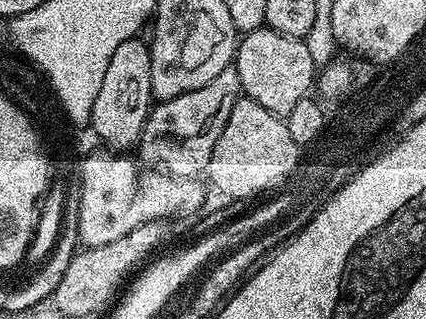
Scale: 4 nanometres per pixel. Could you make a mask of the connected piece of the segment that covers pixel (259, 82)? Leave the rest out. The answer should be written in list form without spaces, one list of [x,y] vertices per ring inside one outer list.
[[[265,25],[241,36],[232,65],[240,73],[242,95],[279,117],[292,113],[292,108],[311,94],[316,83],[316,68],[306,40],[276,33]]]

